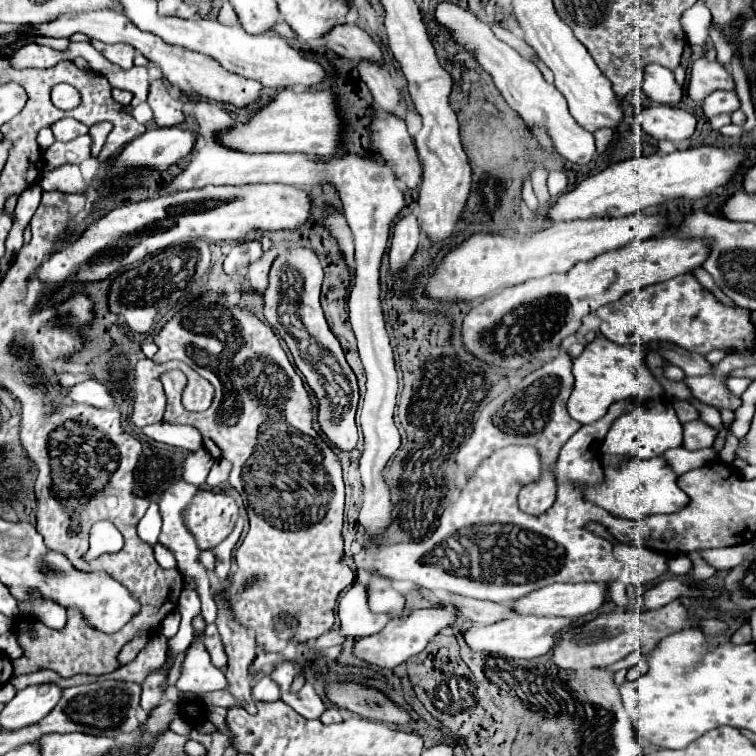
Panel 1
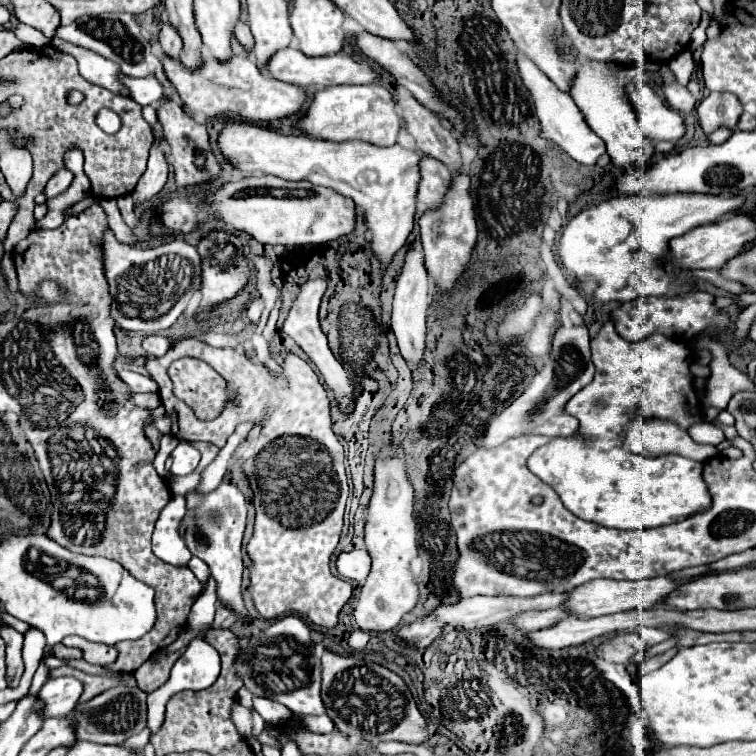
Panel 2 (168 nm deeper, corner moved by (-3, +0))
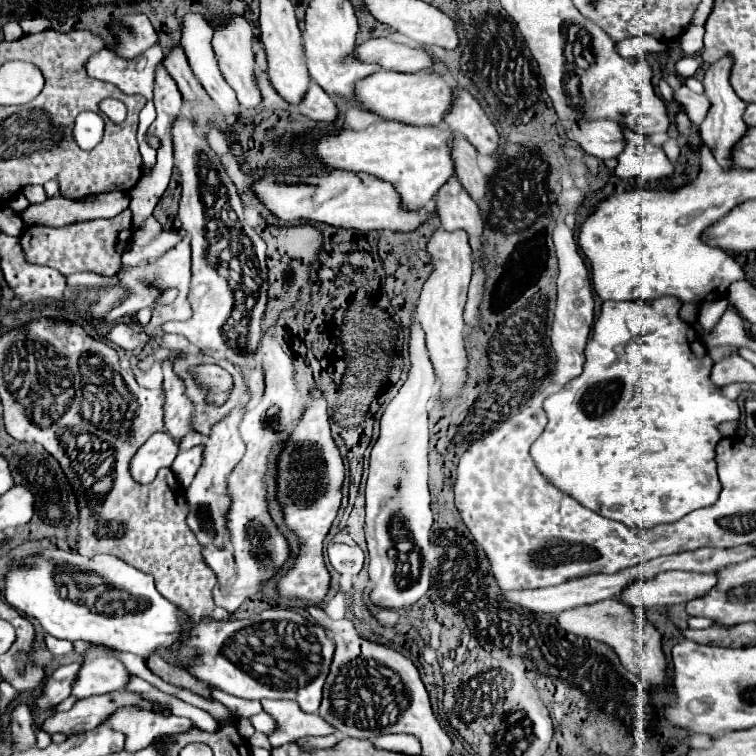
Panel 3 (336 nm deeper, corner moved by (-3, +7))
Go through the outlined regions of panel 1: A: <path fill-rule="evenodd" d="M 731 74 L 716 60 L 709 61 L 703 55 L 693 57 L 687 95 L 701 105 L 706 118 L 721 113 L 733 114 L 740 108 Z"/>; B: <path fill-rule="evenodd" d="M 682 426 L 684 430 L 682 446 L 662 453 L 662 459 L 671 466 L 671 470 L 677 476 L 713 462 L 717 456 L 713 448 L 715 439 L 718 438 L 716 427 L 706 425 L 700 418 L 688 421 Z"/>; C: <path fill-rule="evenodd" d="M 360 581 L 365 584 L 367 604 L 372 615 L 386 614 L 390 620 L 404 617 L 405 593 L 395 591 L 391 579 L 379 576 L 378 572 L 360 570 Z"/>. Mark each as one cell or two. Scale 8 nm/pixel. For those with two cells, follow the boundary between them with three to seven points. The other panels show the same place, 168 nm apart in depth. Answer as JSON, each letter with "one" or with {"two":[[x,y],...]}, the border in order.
{"A":{"two":[[733,89],[716,89],[701,104]]},"B":{"two":[[682,446],[688,450],[712,448]]},"C":"one"}

